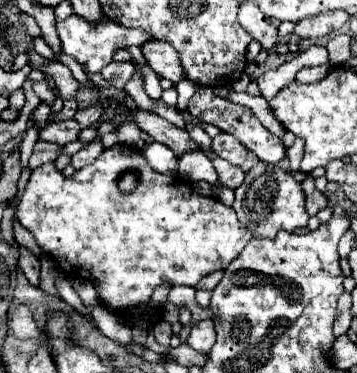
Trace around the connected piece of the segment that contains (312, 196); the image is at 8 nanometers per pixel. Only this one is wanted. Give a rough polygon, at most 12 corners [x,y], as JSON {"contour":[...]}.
{"contour":[[312,176],[302,180],[306,212],[314,216],[328,198],[316,190]]}

